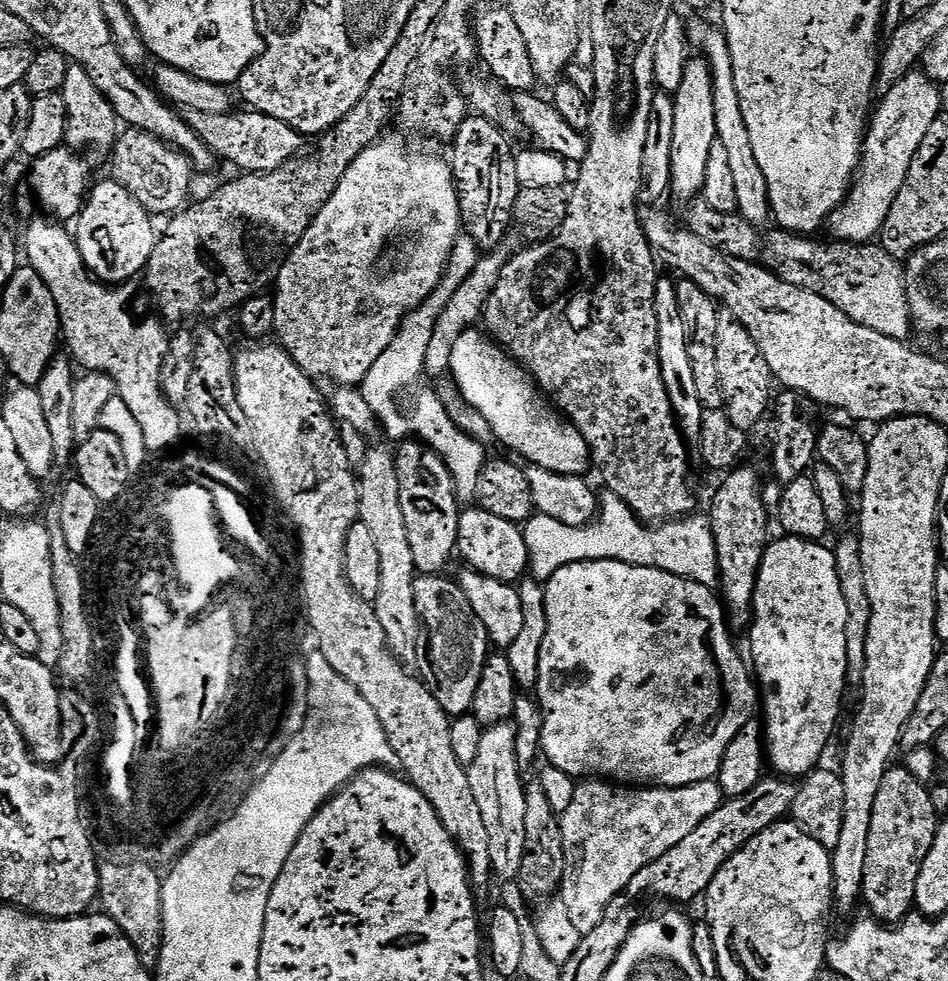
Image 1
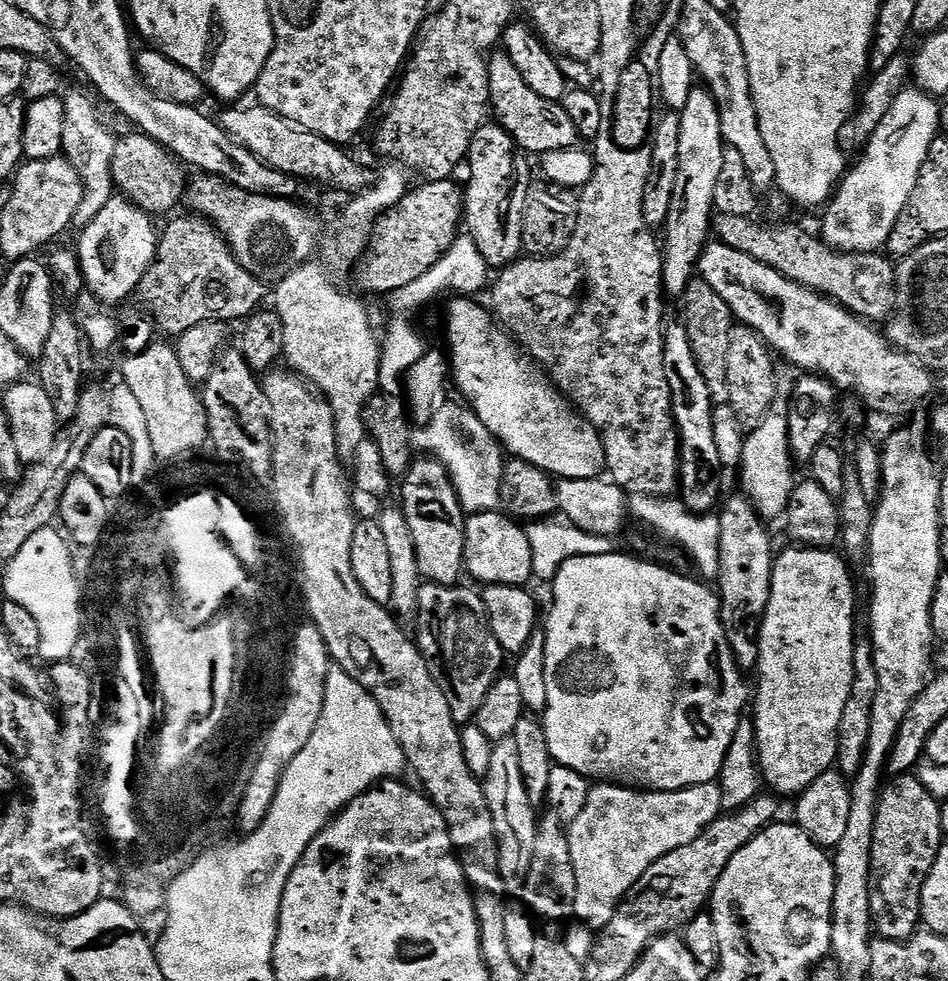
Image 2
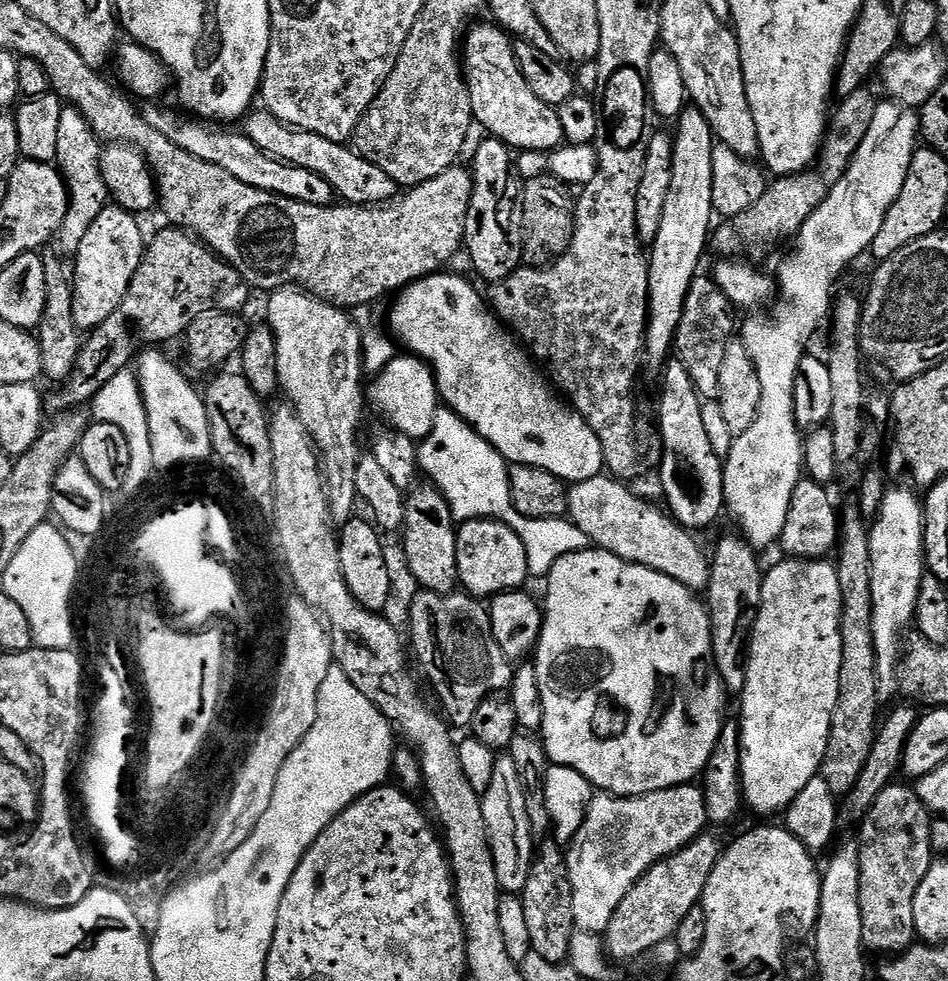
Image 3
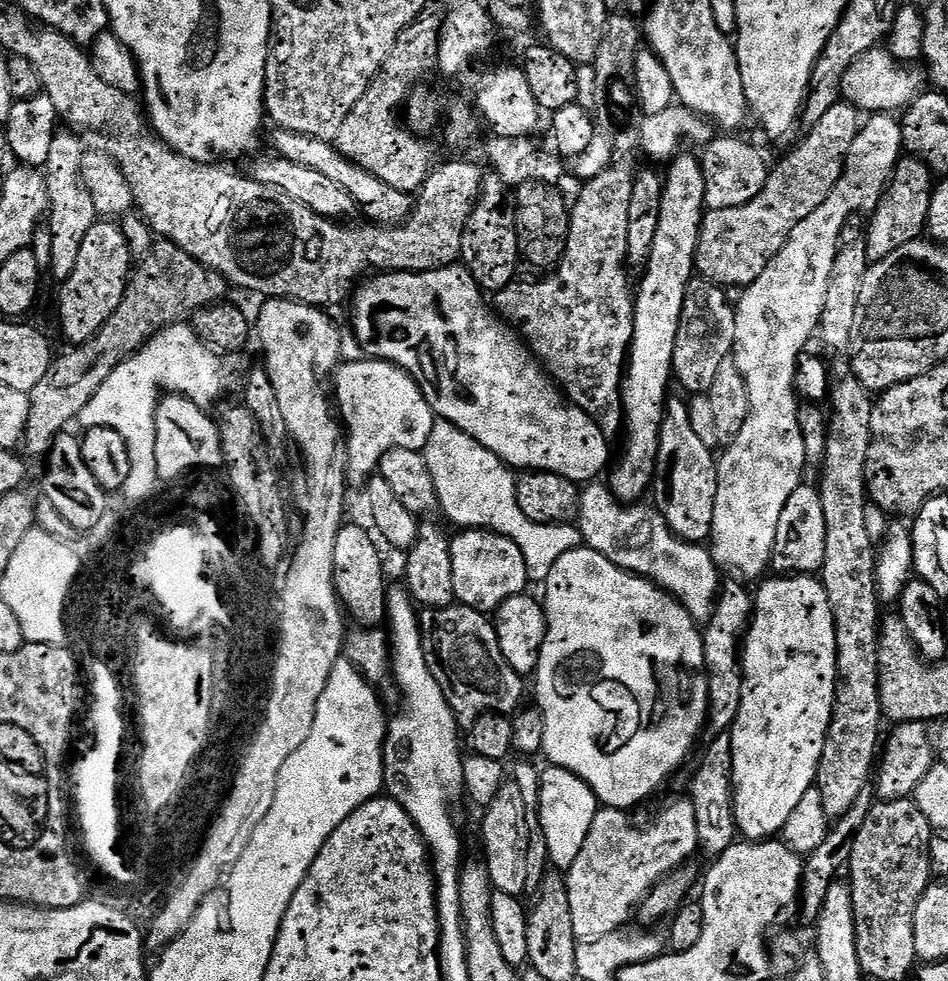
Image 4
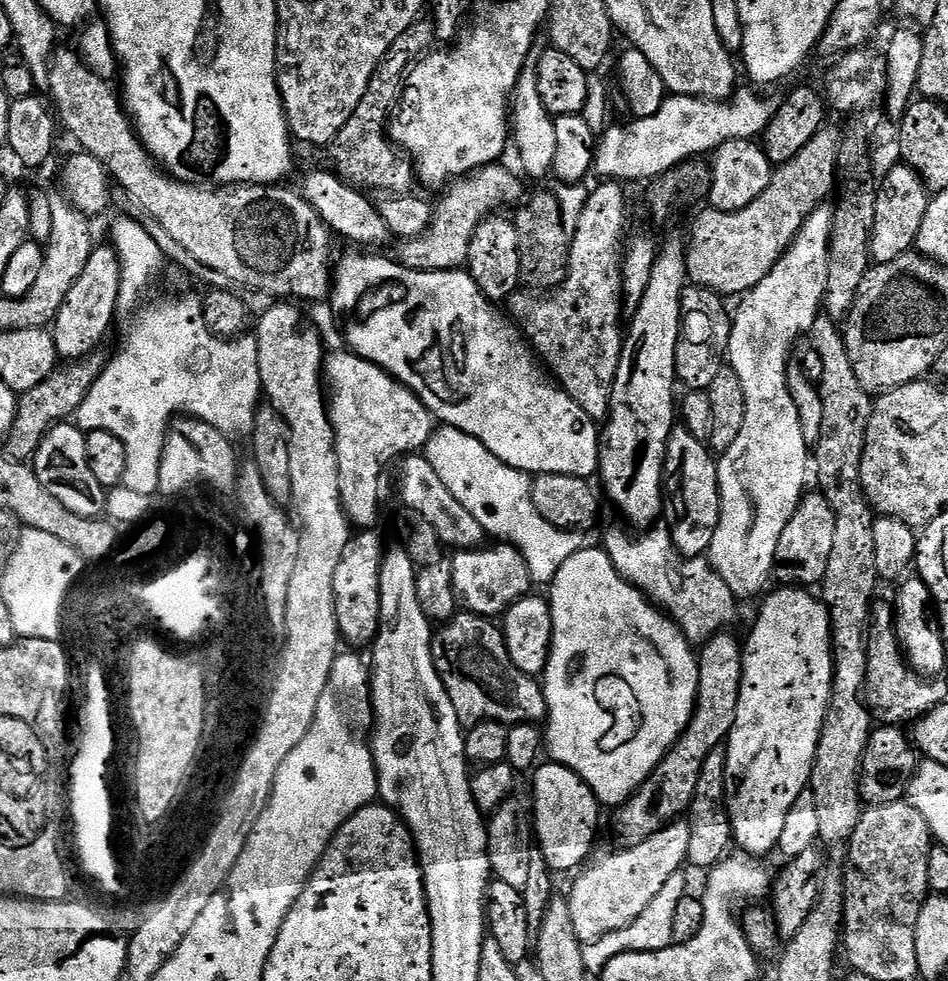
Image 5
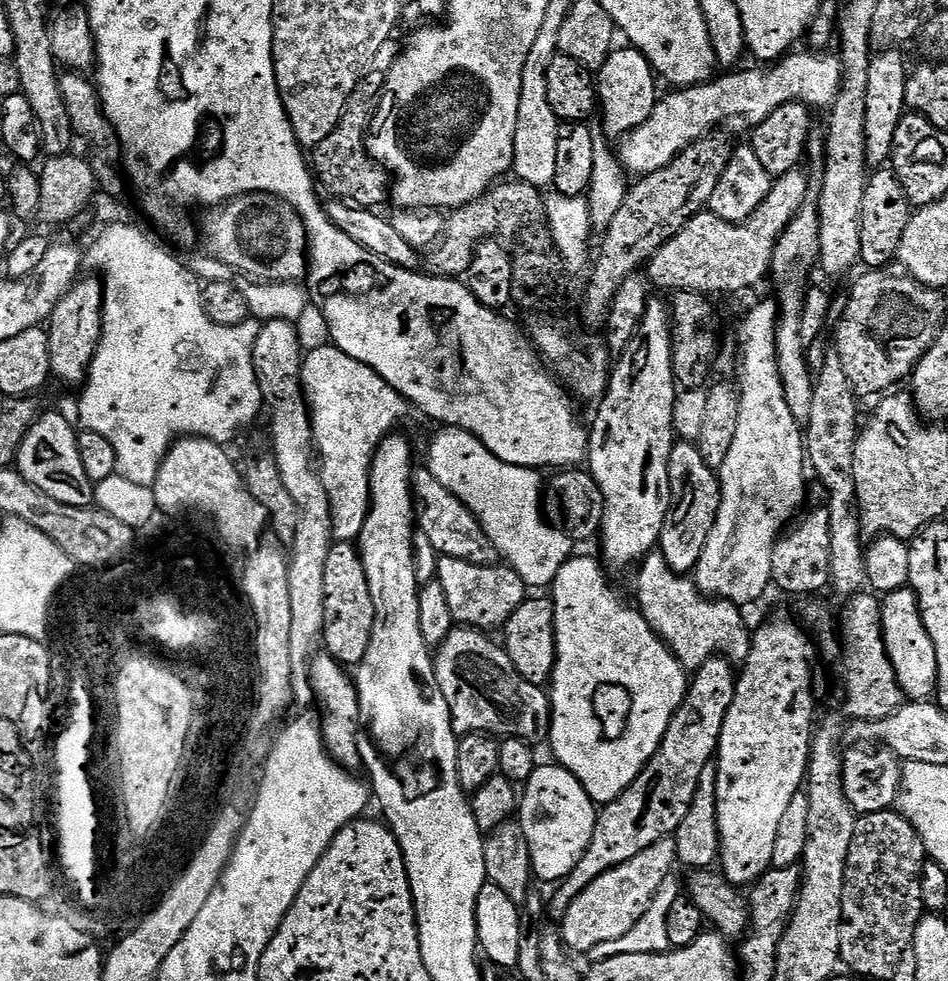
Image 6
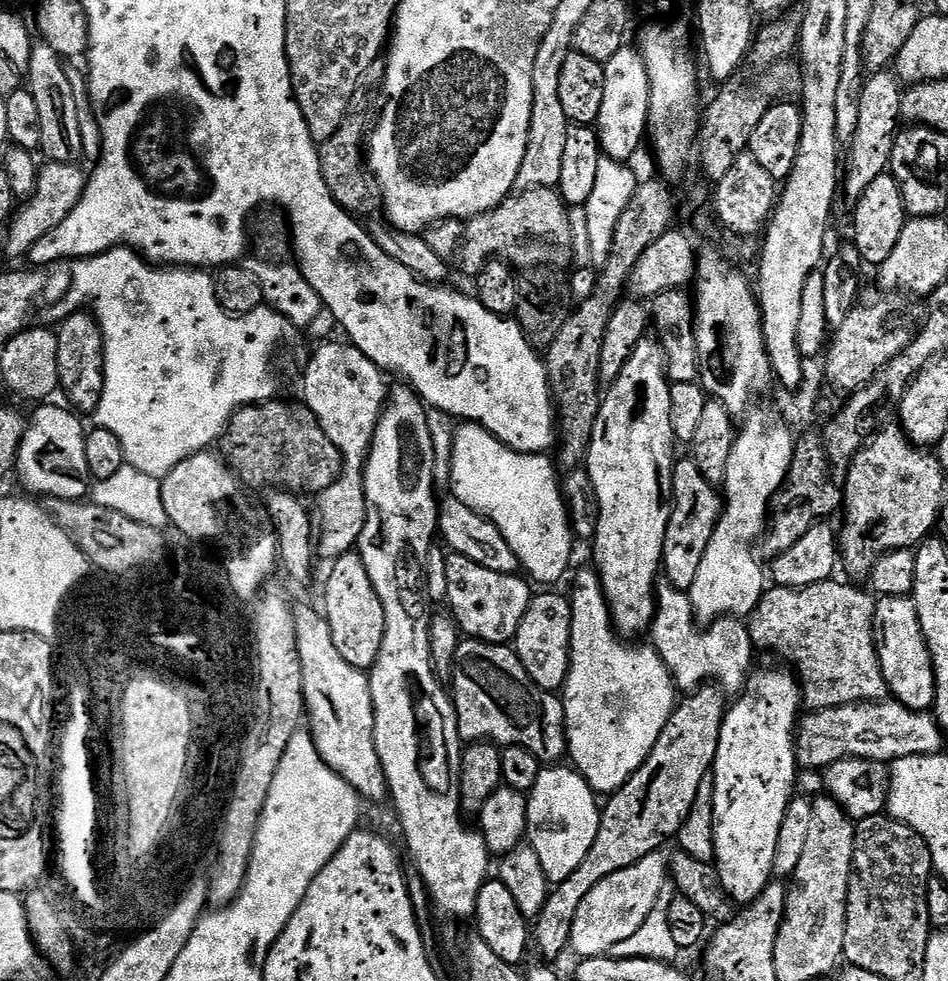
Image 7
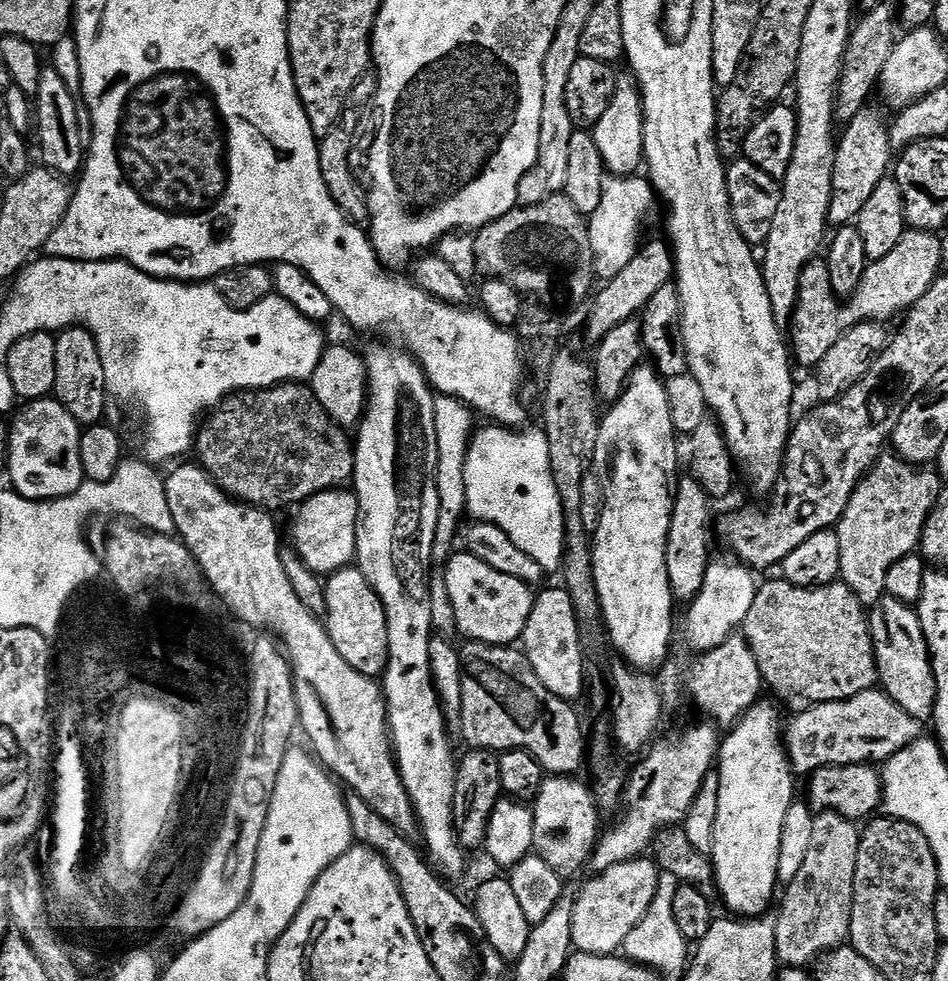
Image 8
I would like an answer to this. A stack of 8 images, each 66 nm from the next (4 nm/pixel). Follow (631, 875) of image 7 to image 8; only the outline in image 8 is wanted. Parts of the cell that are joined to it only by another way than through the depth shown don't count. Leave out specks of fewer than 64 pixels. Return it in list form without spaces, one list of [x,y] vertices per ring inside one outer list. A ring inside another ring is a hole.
[[[637,858],[593,875],[592,881],[576,894],[572,947],[591,956],[610,956],[623,949],[627,935],[647,914],[658,886],[658,869],[651,859]]]

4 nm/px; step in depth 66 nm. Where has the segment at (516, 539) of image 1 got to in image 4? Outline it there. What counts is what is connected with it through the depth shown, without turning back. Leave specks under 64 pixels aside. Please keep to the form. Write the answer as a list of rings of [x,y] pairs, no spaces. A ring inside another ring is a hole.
[[[460,530],[457,536],[451,537],[449,546],[450,558],[453,560],[454,594],[459,603],[470,606],[485,614],[495,613],[496,609],[515,596],[525,595],[527,584],[530,584],[526,558],[522,558],[522,550],[510,538],[499,536],[497,532],[487,530]]]

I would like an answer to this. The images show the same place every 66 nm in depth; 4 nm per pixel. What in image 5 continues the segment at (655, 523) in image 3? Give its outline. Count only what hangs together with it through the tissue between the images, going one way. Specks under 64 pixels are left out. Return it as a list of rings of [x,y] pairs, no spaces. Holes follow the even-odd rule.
[[[660,527],[636,534],[640,536],[612,528],[605,534],[602,547],[623,580],[628,580],[657,608],[667,612],[682,629],[689,644],[703,646],[735,622],[737,593],[713,570],[711,562],[704,556],[689,560],[681,556],[674,546],[671,531]]]

